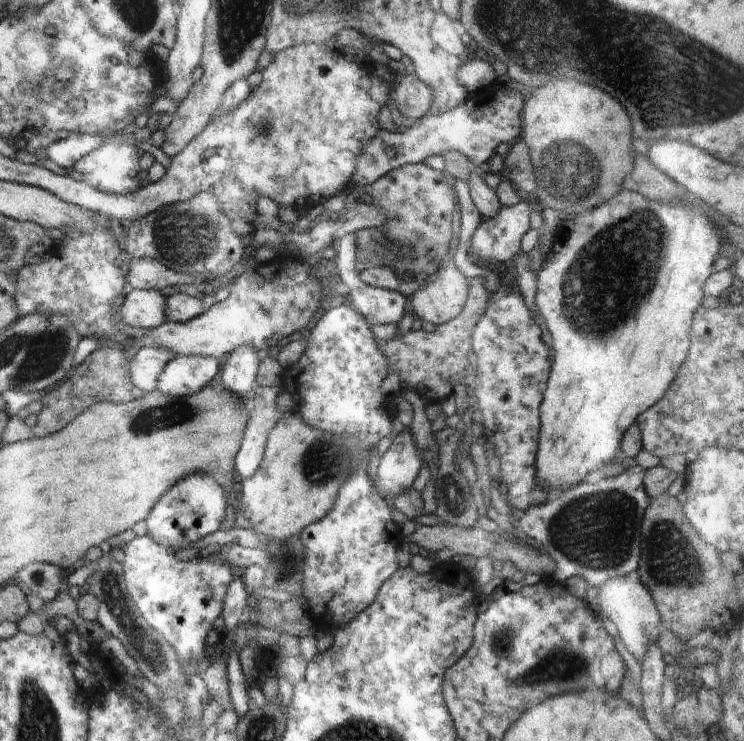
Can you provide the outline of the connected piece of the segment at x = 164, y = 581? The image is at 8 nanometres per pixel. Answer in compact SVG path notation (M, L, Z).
M136 535L122 549L124 561L121 566L123 567L124 580L140 616L172 645L180 664L192 663L195 660L199 663L205 663L206 636L210 630L215 628L215 624L222 616L226 591L232 580L230 565L215 555L208 558L197 556L188 561L178 560L175 551L156 544L148 535Z

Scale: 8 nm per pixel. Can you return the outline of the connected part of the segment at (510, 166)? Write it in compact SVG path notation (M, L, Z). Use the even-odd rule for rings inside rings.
M520 140L510 148L510 154L504 160L504 178L508 178L516 188L526 190L528 194L536 190L534 170L528 154L528 146Z

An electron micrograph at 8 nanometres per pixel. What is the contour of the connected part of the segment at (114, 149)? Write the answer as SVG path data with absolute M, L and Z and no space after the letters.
M120 132L112 134L112 138L108 138L108 142L104 142L102 146L94 148L90 154L82 156L73 166L78 172L84 175L85 181L108 194L116 194L116 196L126 196L138 190L143 181L139 178L138 172L141 170L138 164L141 156L138 155L138 148L134 146L133 140L137 136L129 137L132 141L125 141L123 138L128 138Z

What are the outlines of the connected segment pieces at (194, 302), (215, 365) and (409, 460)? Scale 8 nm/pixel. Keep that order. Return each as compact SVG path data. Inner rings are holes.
M172 293L165 298L165 320L170 322L188 322L205 311L207 300L199 295Z
M175 355L158 376L157 390L166 396L192 396L217 380L221 363L217 358L202 355Z
M408 426L402 427L401 431L392 437L392 444L381 457L378 480L375 486L381 491L381 494L396 496L400 492L406 492L414 484L414 480L416 480L416 476L418 476L418 472L422 468L423 461L421 450L416 446L412 430Z

